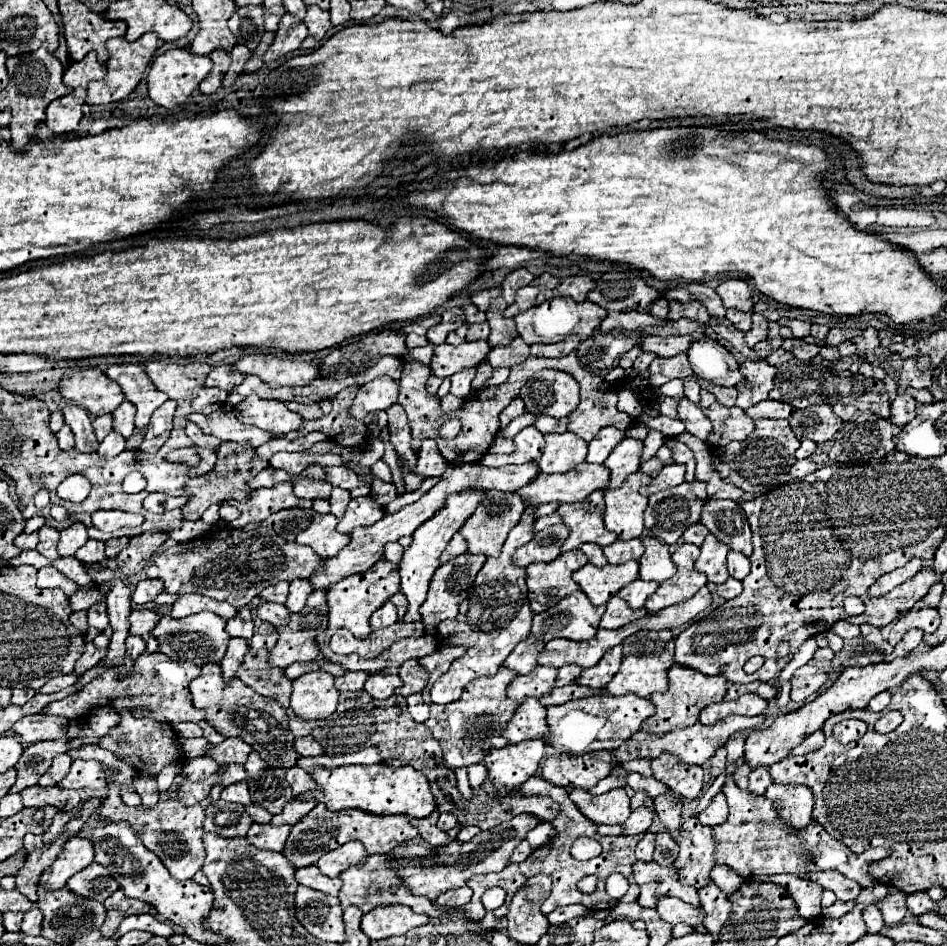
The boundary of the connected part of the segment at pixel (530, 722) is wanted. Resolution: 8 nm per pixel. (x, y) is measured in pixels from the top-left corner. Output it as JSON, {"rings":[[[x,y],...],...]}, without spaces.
{"rings":[[[529,697],[527,701],[519,703],[515,713],[511,715],[511,721],[507,721],[505,739],[509,739],[511,743],[519,743],[523,739],[535,739],[543,735],[547,735],[545,707],[539,705],[537,699]]]}

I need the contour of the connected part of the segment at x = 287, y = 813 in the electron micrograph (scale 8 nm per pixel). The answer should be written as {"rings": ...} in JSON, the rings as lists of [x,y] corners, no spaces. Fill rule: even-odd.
{"rings":[[[289,801],[287,805],[285,805],[285,809],[279,813],[279,815],[273,815],[273,819],[271,819],[271,823],[273,825],[283,825],[283,823],[287,823],[287,825],[295,825],[299,819],[303,819],[313,807],[317,805],[317,801]]]}

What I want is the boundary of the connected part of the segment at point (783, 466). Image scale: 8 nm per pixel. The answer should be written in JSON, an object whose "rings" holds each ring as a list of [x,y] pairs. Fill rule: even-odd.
{"rings":[[[757,419],[755,431],[745,441],[731,441],[723,449],[713,451],[713,467],[719,475],[735,487],[753,493],[767,493],[787,481],[791,481],[789,467],[795,463],[795,449],[799,447],[787,419]]]}

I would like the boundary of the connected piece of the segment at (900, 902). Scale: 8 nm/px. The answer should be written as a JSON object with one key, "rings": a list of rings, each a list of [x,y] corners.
{"rings":[[[887,895],[883,901],[877,903],[877,907],[881,909],[883,913],[883,919],[885,919],[885,925],[887,927],[895,927],[901,923],[901,919],[905,917],[907,913],[907,895]]]}

